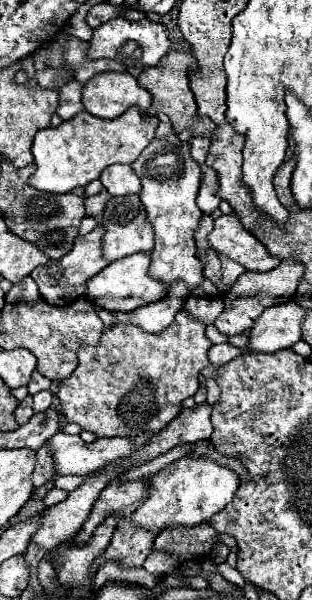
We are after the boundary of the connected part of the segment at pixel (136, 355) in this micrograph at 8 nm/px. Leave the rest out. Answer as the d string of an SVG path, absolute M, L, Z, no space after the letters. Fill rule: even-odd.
M178 312L174 324L160 334L148 334L132 324L116 324L102 334L98 346L82 346L78 350L78 368L58 388L60 414L66 422L76 422L82 430L90 430L98 438L134 438L144 432L158 432L182 412L182 402L196 394L198 374L210 364L206 352L212 342L204 330L206 326L186 316L186 312Z

